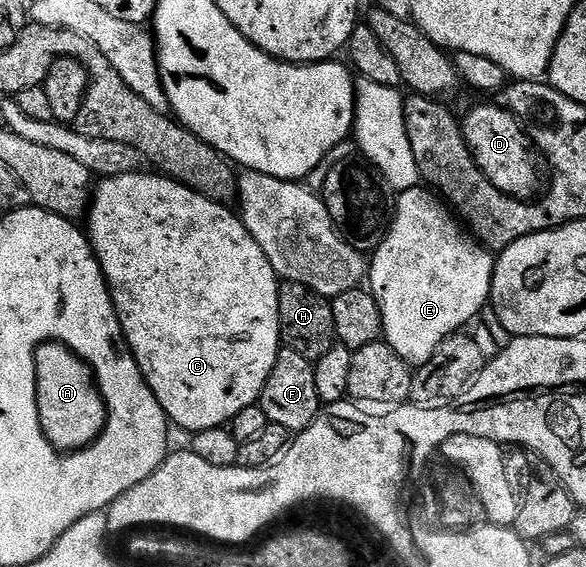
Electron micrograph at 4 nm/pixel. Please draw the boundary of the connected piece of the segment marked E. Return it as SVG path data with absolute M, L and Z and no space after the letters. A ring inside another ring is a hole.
M430 188L402 190L395 203L395 222L369 261L369 292L381 307L382 340L393 347L393 351L397 351L408 365L424 365L446 337L467 327L463 325L470 326L489 305L495 262L496 258L468 236L456 214Z

